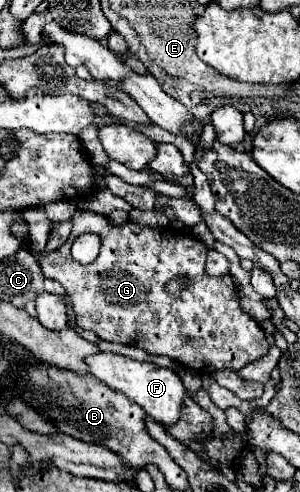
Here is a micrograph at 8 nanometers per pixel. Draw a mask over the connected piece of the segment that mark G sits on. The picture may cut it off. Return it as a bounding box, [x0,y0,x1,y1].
[37,210,269,376]

